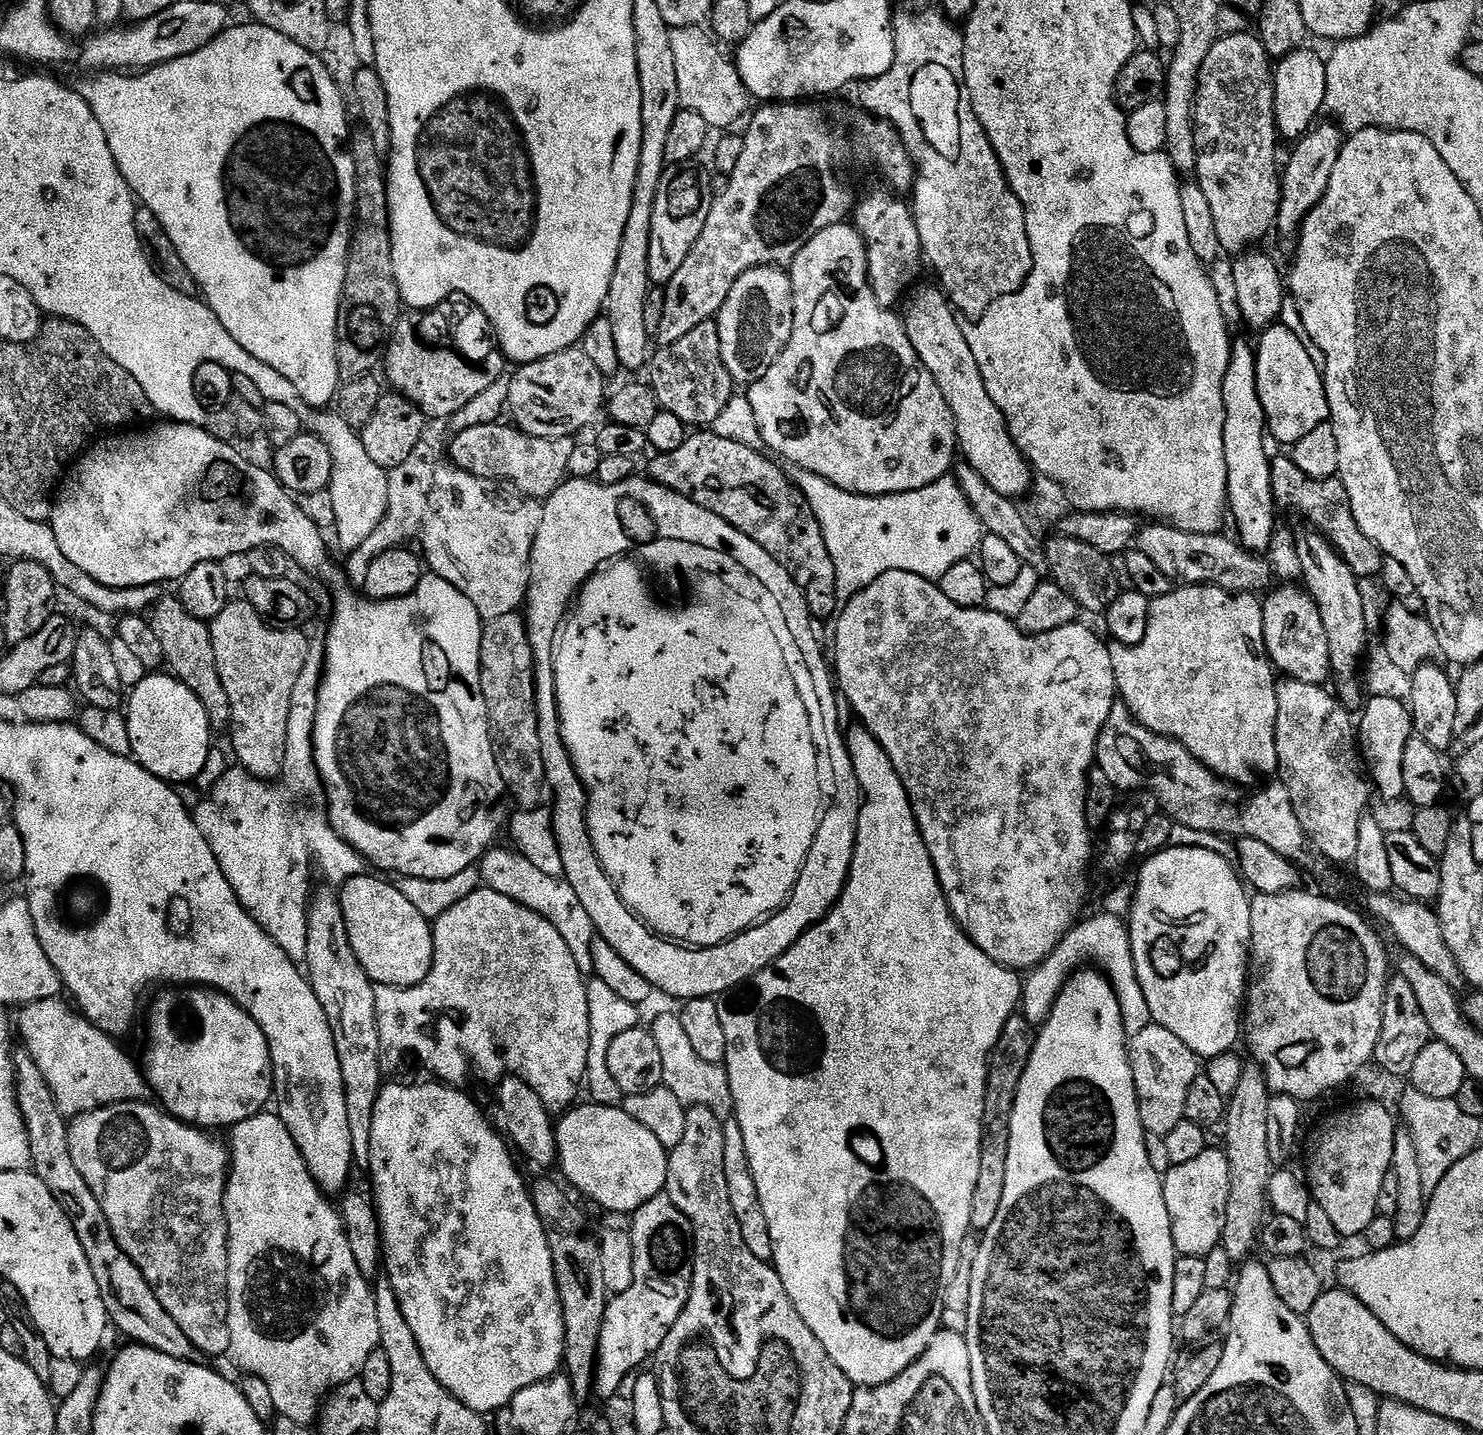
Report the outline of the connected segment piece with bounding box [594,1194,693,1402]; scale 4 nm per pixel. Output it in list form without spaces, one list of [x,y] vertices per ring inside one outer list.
[[[661,1194],[650,1198],[650,1202],[631,1213],[630,1220],[630,1235],[634,1242],[634,1282],[630,1285],[630,1290],[626,1290],[626,1294],[618,1294],[609,1299],[606,1314],[602,1318],[602,1334],[598,1338],[594,1392],[604,1402],[620,1392],[627,1376],[640,1370],[635,1368],[642,1367],[647,1360],[649,1363],[655,1357],[662,1342],[666,1342],[666,1334],[670,1334],[674,1322],[678,1322],[678,1314],[682,1314],[692,1289],[692,1227],[686,1214],[682,1214],[682,1210],[674,1206],[667,1194]]]

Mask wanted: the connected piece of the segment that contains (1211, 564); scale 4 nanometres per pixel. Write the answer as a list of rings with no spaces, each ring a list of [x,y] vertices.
[[[1167,522],[1145,524],[1148,525],[1145,528],[1143,525],[1137,531],[1134,548],[1146,554],[1172,582],[1179,582],[1184,586],[1213,584],[1215,588],[1237,594],[1260,594],[1273,587],[1272,568],[1264,561],[1265,557],[1249,552],[1235,539],[1227,540],[1224,534],[1194,534],[1173,528]]]

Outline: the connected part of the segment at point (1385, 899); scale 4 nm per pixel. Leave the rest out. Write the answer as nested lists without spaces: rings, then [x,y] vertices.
[[[1386,892],[1371,893],[1367,899],[1369,912],[1367,915],[1373,921],[1381,920],[1388,927],[1389,934],[1404,947],[1403,951],[1407,955],[1418,958],[1422,966],[1434,970],[1434,974],[1441,976],[1447,984],[1456,986],[1461,983],[1458,962],[1454,962],[1454,954],[1450,954],[1450,946],[1446,946],[1446,938],[1442,938],[1440,917],[1427,903],[1404,899],[1399,895]]]

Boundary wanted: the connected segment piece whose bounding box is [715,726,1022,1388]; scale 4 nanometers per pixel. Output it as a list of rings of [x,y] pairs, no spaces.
[[[855,726],[848,732],[848,744],[846,751],[850,754],[849,764],[854,766],[854,774],[860,783],[860,795],[862,803],[860,813],[856,819],[856,841],[852,851],[852,861],[848,870],[848,880],[844,883],[842,894],[838,902],[828,911],[828,915],[820,920],[812,928],[808,928],[776,960],[771,968],[764,968],[757,976],[752,977],[747,985],[748,993],[744,996],[744,1008],[736,1008],[735,991],[722,992],[715,997],[718,1006],[718,1018],[722,1021],[722,1031],[726,1033],[726,1058],[724,1059],[724,1069],[728,1071],[730,1078],[730,1090],[732,1091],[732,1106],[734,1109],[734,1119],[742,1126],[742,1138],[746,1138],[746,1154],[750,1158],[750,1170],[754,1174],[754,1186],[758,1186],[758,1198],[762,1202],[762,1211],[766,1213],[766,1222],[770,1226],[770,1238],[772,1239],[772,1259],[778,1275],[782,1278],[782,1286],[786,1286],[786,1294],[790,1302],[798,1310],[802,1322],[814,1330],[814,1338],[826,1346],[826,1354],[834,1358],[838,1370],[850,1378],[853,1385],[862,1388],[873,1388],[879,1384],[890,1382],[906,1370],[924,1351],[930,1346],[936,1333],[941,1331],[942,1324],[940,1319],[946,1316],[944,1311],[944,1298],[942,1295],[942,1285],[950,1278],[954,1278],[954,1270],[958,1270],[958,1250],[962,1250],[962,1238],[970,1235],[972,1223],[970,1222],[970,1202],[974,1198],[974,1186],[978,1183],[978,1162],[980,1161],[980,1151],[982,1150],[982,1134],[984,1133],[984,1099],[986,1098],[986,1078],[988,1077],[988,1057],[992,1055],[994,1046],[998,1042],[998,1034],[1002,1034],[1002,1026],[1006,1026],[1009,1018],[1017,1015],[1020,1008],[1020,994],[1022,991],[1022,980],[1013,969],[1002,966],[990,958],[979,946],[974,943],[970,937],[965,934],[960,923],[952,915],[952,908],[948,905],[948,898],[944,894],[944,887],[940,884],[938,874],[934,870],[934,862],[930,858],[930,852],[926,850],[926,844],[922,834],[918,830],[918,824],[914,818],[914,812],[910,806],[910,798],[906,794],[906,786],[886,750],[870,734],[868,729],[863,726]]]

